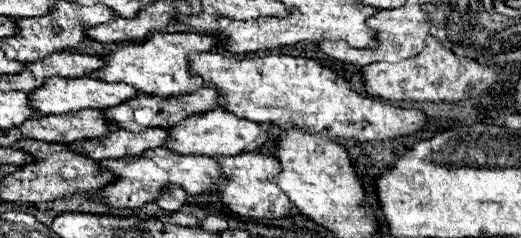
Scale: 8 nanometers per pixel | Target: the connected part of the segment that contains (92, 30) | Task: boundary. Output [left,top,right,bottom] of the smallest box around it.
[85,22,125,42]

